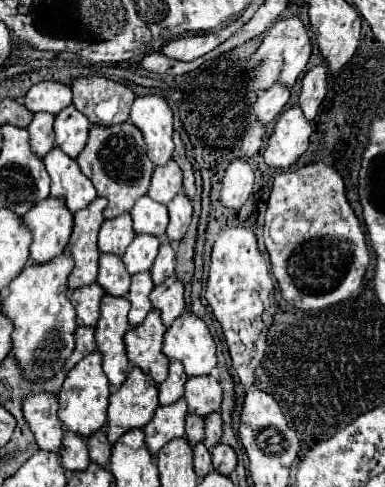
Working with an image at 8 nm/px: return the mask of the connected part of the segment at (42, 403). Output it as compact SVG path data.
M48 393L30 395L22 403L22 411L38 447L56 453L64 439L64 429L58 419L58 399Z

